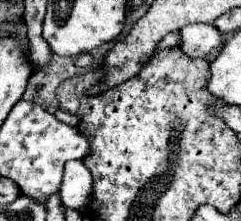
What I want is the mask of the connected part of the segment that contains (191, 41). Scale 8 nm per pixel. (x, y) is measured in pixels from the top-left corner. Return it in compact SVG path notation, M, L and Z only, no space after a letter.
M191 24L181 30L181 48L191 58L207 58L213 50L223 48L223 34L213 24Z

